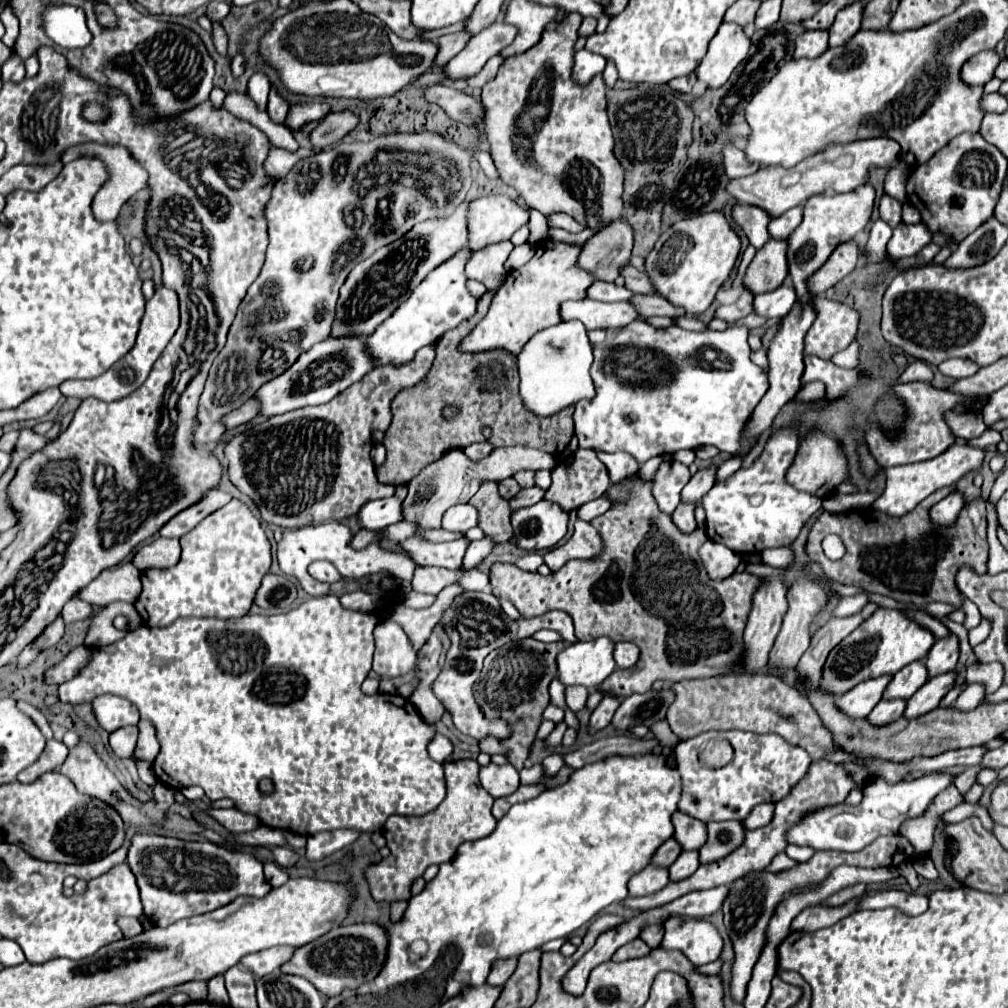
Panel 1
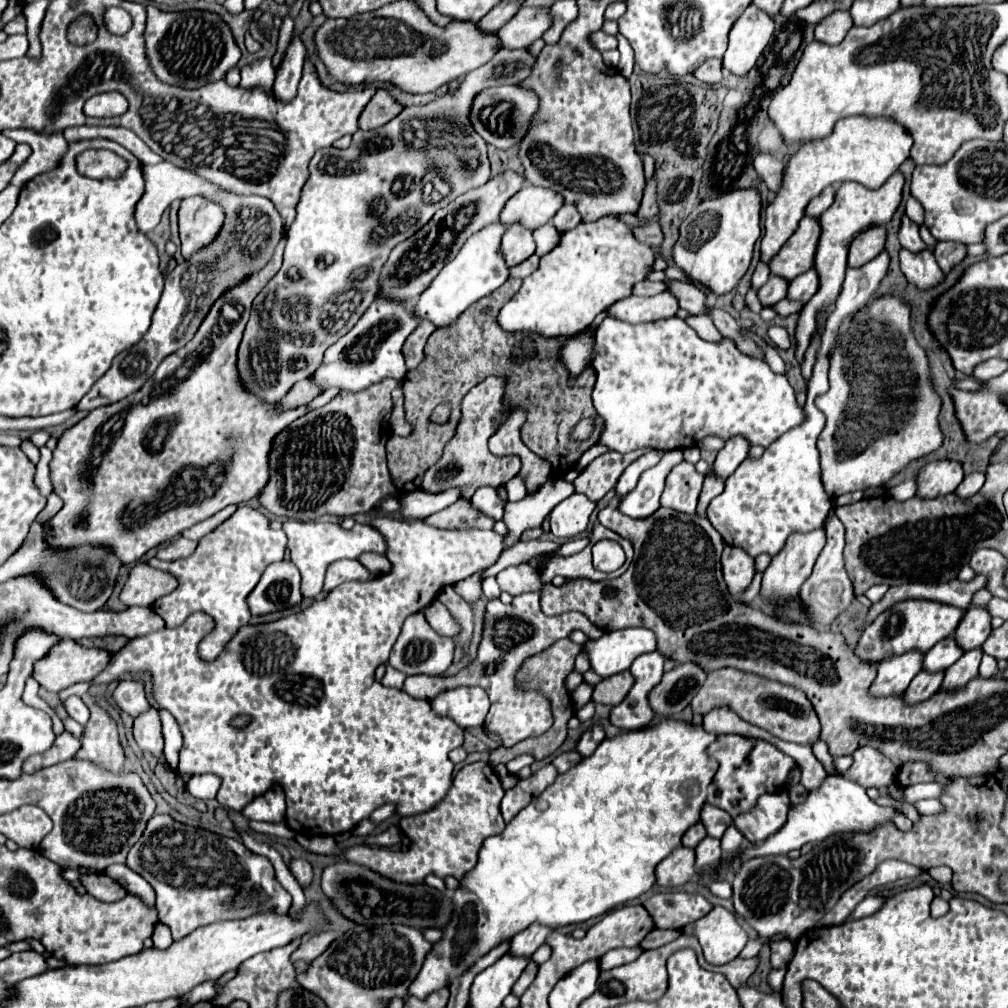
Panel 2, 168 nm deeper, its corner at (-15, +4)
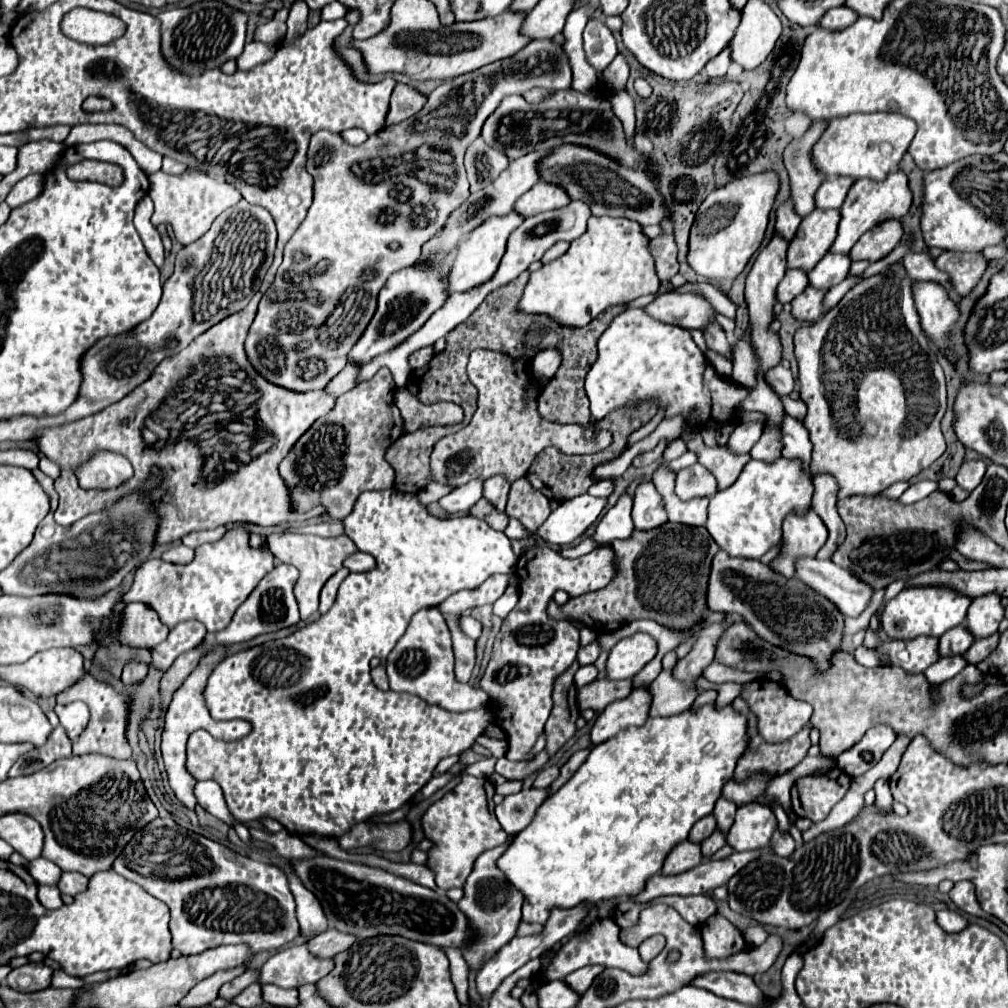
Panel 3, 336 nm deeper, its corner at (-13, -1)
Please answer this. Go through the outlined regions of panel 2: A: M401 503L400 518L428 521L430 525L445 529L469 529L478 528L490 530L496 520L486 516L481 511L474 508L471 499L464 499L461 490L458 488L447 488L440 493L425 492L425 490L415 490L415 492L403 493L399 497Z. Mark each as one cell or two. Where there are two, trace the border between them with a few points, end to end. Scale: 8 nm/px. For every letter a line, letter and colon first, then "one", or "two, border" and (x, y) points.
A: two, border (461, 497), (450, 506), (431, 513), (425, 519)

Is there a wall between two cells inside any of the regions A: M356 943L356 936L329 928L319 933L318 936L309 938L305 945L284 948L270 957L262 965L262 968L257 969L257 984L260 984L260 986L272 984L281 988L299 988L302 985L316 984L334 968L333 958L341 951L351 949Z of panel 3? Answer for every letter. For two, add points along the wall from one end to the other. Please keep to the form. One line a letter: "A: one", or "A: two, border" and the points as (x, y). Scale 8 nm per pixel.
A: two, border (306, 944), (305, 946), (309, 951), (316, 956), (332, 959)

